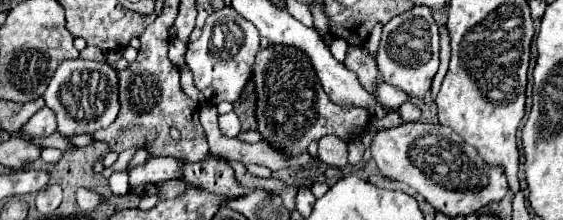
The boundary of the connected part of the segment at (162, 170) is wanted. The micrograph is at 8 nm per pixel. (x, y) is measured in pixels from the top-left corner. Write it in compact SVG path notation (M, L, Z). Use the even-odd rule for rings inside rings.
M150 156L144 164L128 170L130 186L144 186L144 184L164 182L164 180L168 180L168 176L176 176L176 168L180 168L180 164L184 164L184 162L178 162L178 160L172 160L172 158L154 158L154 156Z

